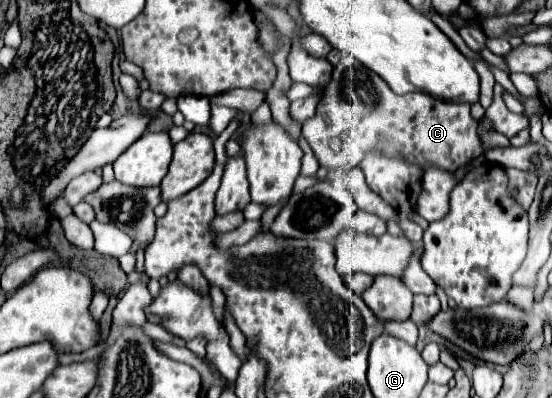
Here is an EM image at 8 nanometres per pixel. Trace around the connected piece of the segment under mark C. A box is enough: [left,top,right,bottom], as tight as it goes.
[303,54,483,170]

